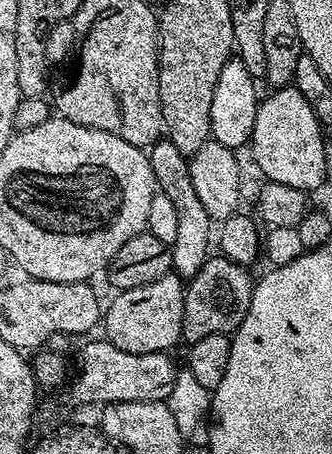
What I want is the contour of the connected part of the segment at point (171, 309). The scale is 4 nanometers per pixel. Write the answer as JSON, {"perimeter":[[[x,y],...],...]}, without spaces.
{"perimeter":[[[171,272],[152,284],[140,288],[124,290],[113,295],[110,306],[104,310],[105,341],[116,348],[133,354],[151,354],[152,352],[170,352],[177,342],[183,341],[182,313],[186,291],[183,279]]]}

